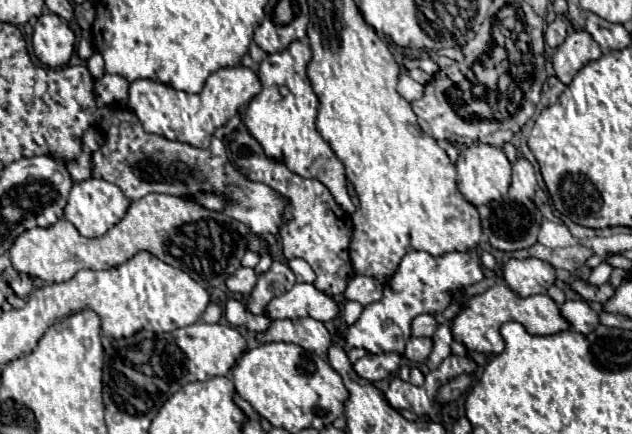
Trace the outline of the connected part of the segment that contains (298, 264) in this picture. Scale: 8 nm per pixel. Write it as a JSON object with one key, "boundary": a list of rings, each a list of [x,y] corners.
{"boundary":[[[292,258],[292,260],[286,260],[286,264],[292,268],[292,272],[296,274],[296,280],[298,282],[312,282],[316,276],[312,272],[312,268],[302,260],[302,258]]]}

